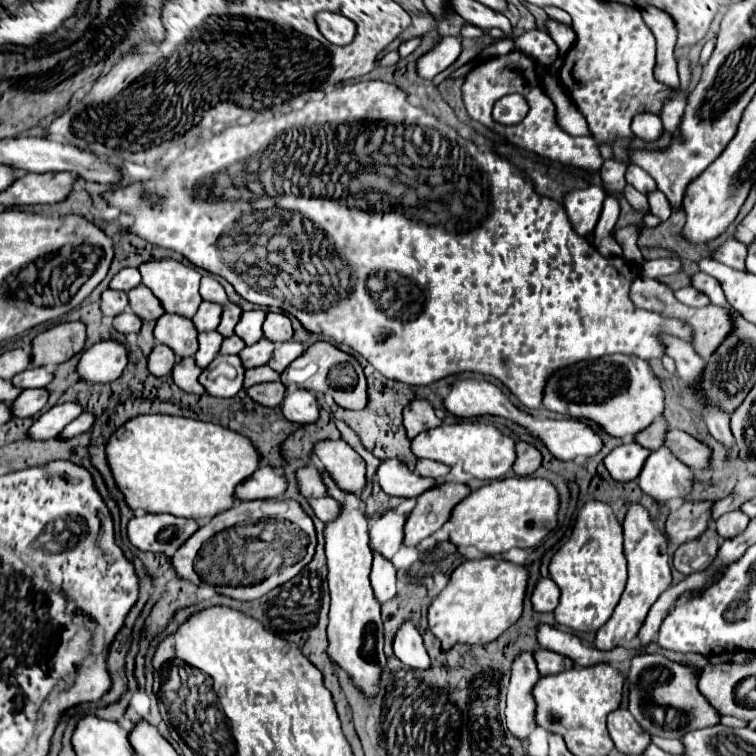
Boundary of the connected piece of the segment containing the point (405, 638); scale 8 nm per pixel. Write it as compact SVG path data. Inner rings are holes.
M403 621L401 627L395 633L393 641L395 655L409 667L415 669L427 669L429 667L429 655L425 651L423 639L415 627L413 621Z

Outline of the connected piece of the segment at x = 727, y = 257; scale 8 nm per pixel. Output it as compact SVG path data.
M731 239L727 243L723 243L717 253L713 255L717 261L737 269L737 271L745 271L745 257L747 257L747 245L737 241L737 239Z

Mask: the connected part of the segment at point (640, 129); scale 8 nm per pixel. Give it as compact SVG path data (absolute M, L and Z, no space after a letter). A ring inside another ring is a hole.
M639 113L633 117L631 121L631 131L641 137L643 141L655 141L661 131L663 131L663 125L661 125L661 119L657 115L651 115L651 113Z

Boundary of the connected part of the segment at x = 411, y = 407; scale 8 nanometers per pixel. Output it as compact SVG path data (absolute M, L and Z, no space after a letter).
M413 399L405 409L403 409L403 421L407 429L407 437L413 439L417 433L425 429L433 429L441 425L441 419L433 413L433 407L427 399Z

